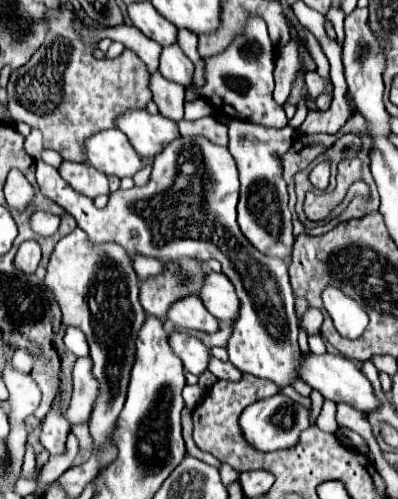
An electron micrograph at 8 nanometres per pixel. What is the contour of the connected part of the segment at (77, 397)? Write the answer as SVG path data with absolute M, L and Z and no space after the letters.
M78 358L74 364L72 384L74 384L74 394L72 394L70 408L68 408L68 420L74 426L78 422L88 422L88 416L92 412L92 406L98 394L98 390L92 388L92 376L88 376L90 390L84 390L84 358Z

